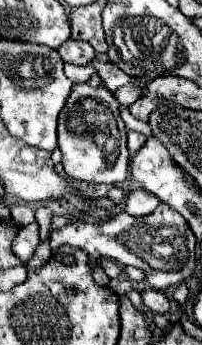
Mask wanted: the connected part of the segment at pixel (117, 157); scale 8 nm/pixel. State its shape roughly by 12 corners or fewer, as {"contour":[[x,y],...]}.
{"contour":[[75,85],[59,113],[67,177],[117,185],[129,151],[117,99]]}

